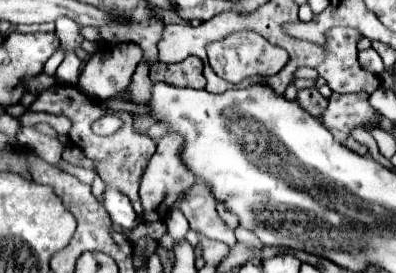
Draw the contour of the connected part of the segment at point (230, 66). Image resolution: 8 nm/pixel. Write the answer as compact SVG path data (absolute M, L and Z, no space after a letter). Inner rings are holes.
M253 30L235 32L220 41L208 44L207 56L215 74L231 84L239 84L241 80L247 80L253 76L261 76L261 78L275 76L283 70L283 66L289 60L289 54L283 48L269 44L261 34L257 34Z

